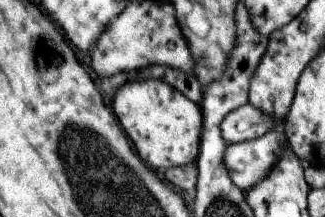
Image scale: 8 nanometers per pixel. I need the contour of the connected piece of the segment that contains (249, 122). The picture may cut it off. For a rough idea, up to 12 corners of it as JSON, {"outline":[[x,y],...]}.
{"outline":[[250,104],[220,122],[227,144],[274,129],[276,121]]}

